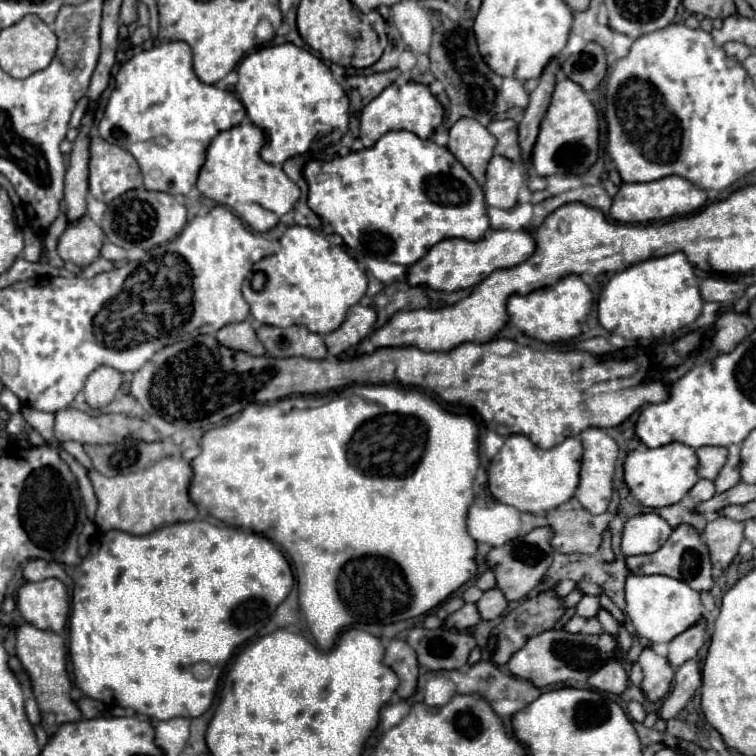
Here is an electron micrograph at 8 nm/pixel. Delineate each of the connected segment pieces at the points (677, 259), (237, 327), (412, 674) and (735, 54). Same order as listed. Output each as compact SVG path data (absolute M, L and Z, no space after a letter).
M683 253L647 259L619 271L607 283L597 301L599 323L609 333L619 333L629 341L655 341L659 337L669 337L691 325L699 317L701 307L703 299L699 295L697 279Z
M241 321L241 323L229 323L217 331L217 341L229 349L253 353L253 355L265 355L265 347L255 335L255 329L251 323Z
M391 639L383 663L387 667L391 667L397 673L397 677L399 677L397 695L401 699L411 697L415 693L415 687L417 687L419 667L417 667L417 655L413 653L413 649L409 649L407 641Z
M729 41L723 45L725 53L729 53L729 57L737 59L737 61L745 61L745 57L751 55L751 49L745 43L737 43L737 41Z

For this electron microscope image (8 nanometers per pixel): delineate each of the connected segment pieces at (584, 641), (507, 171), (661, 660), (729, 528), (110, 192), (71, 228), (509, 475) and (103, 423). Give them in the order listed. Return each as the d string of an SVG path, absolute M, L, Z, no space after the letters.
M549 629L535 637L531 637L507 663L509 671L515 677L527 679L533 685L555 685L565 681L585 681L593 675L609 657L613 657L617 641L615 637L601 633L601 635L571 635L569 631Z
M493 155L487 165L485 181L485 201L497 209L511 209L517 203L517 191L523 185L523 175L519 165L507 157Z
M645 647L639 655L639 665L643 669L643 683L641 683L641 691L645 693L645 697L649 701L659 701L667 695L673 675L675 675L675 667L671 667L671 663L667 661L667 657L655 653L653 647Z
M717 517L715 521L707 523L703 539L709 547L713 567L725 569L737 555L739 545L743 541L743 523L727 517Z
M93 137L89 145L89 195L103 203L111 203L129 189L143 185L143 177L135 157L117 145L109 145L101 137Z
M85 213L77 221L69 221L59 237L57 253L63 261L71 261L79 267L91 265L99 257L99 249L105 241L101 227Z
M509 435L489 463L489 491L497 501L527 513L543 513L559 507L569 501L577 489L581 453L583 445L577 437L567 437L563 443L545 451L533 445L525 435Z
M63 409L55 413L55 437L57 441L79 441L79 443L117 443L123 441L125 437L137 437L143 441L157 441L157 433L151 429L151 425L147 421L139 421L139 419L131 419L125 415L115 415L115 413L101 413L101 415L89 415L85 411L79 409Z

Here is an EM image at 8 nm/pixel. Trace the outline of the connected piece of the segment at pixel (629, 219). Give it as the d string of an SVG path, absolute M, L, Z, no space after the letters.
M669 175L649 183L623 183L613 197L611 217L619 223L647 223L647 221L661 221L677 215L689 215L697 211L707 201L703 189L697 189L693 183L685 181L683 177Z

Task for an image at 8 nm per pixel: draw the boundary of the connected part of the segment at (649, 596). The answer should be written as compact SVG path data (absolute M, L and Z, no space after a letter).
M631 573L625 581L625 601L627 615L633 621L633 627L641 637L647 637L653 643L667 643L675 635L683 633L703 615L703 605L699 593L693 591L679 579L667 575L635 575Z

